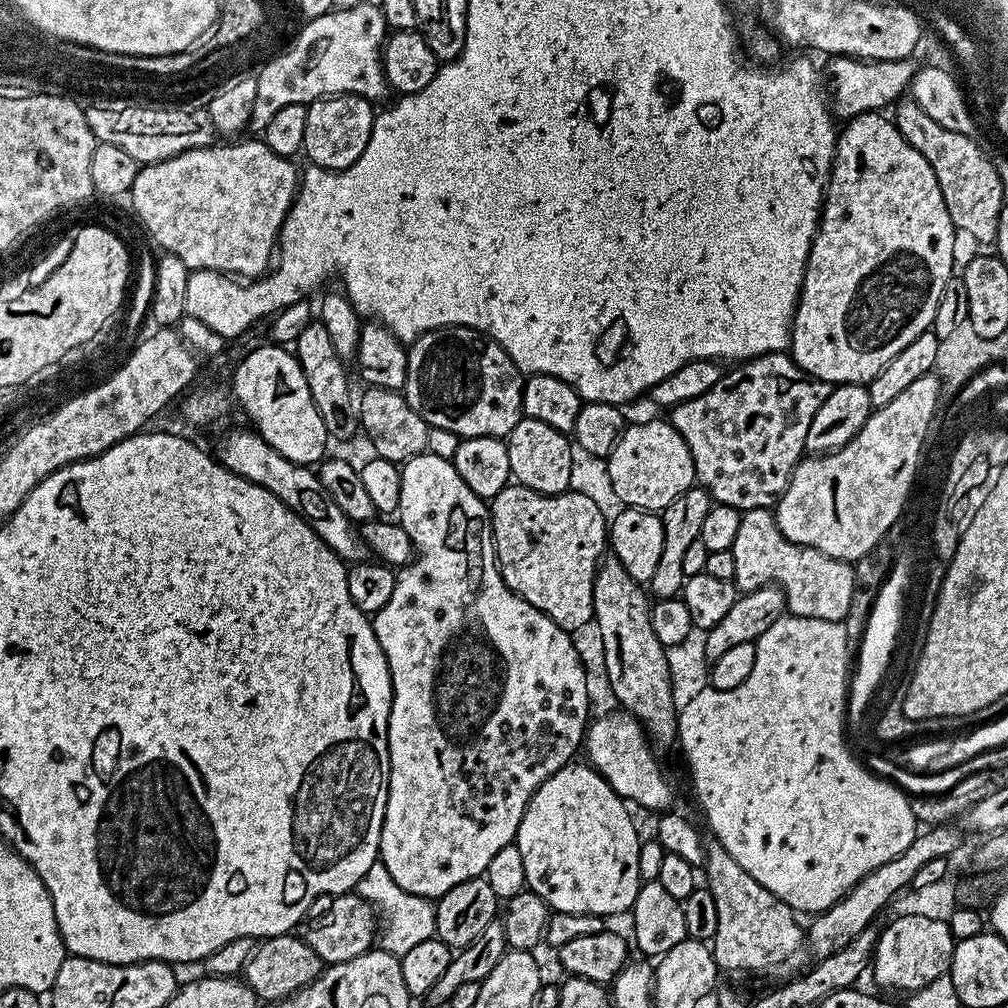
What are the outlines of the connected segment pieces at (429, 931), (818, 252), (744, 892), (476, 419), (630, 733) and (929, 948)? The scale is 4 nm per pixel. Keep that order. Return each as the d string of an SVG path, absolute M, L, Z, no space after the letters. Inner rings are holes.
M379 862L372 864L370 870L366 870L366 874L362 874L362 878L356 883L354 892L355 895L361 896L367 904L371 904L373 909L382 913L383 924L378 936L378 944L383 951L402 957L406 951L418 946L418 942L426 942L435 937L435 903L429 897L415 896L402 890L402 886L398 886L398 882L394 882L394 878L390 878L390 870L386 870L384 864Z
M879 111L864 112L853 116L839 129L836 138L836 153L832 159L832 171L828 178L828 187L824 193L824 202L820 210L820 223L816 225L816 237L812 239L808 264L804 267L804 281L800 287L800 301L796 304L796 313L792 315L792 334L790 337L790 355L803 372L826 381L830 385L867 384L884 369L894 358L894 354L902 354L918 334L929 331L934 322L934 314L938 310L938 298L942 298L942 286L954 274L952 259L956 256L956 236L958 230L952 224L950 214L946 210L946 202L942 198L942 190L938 186L938 178L934 178L934 170L930 170L930 162L902 138L891 119L888 120Z
M714 838L704 846L702 876L708 879L706 890L714 898L716 932L710 947L720 970L728 972L768 972L784 964L806 940L806 932L786 902L774 898L766 886L754 882L724 847Z
M435 328L411 341L408 348L408 369L402 394L429 428L450 430L461 438L479 436L508 437L522 419L522 390L525 377L516 363L504 353L502 346L473 328Z
M615 711L609 716L600 716L597 720L595 717L589 723L582 745L583 755L588 755L587 763L608 781L621 800L631 802L633 805L641 804L642 807L656 812L655 814L671 809L673 807L672 784L664 777L664 772L656 761L657 753L645 736L644 728L640 721L635 720L627 712Z
M896 916L882 928L870 961L870 976L884 988L911 994L945 975L952 967L956 941L946 920L924 916Z

